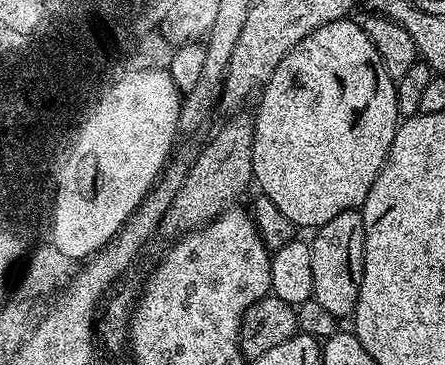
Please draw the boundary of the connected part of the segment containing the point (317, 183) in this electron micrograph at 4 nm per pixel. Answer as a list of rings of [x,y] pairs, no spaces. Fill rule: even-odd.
[[[351,21],[330,22],[309,32],[309,36],[305,36],[305,40],[298,42],[285,56],[285,60],[281,60],[281,64],[277,64],[273,76],[269,76],[266,86],[263,87],[257,98],[259,111],[254,111],[253,114],[255,123],[253,182],[256,187],[259,185],[263,189],[260,190],[262,197],[273,200],[273,204],[277,204],[277,208],[281,208],[284,216],[289,216],[289,220],[296,228],[303,228],[303,226],[318,228],[329,224],[329,220],[333,220],[333,216],[341,216],[341,212],[359,210],[364,200],[369,196],[369,188],[373,188],[373,180],[377,180],[377,176],[385,164],[387,153],[393,144],[393,136],[399,130],[401,115],[397,108],[397,96],[395,95],[396,79],[391,78],[389,72],[385,72],[381,56],[377,52],[377,48],[373,48],[362,25],[358,21]]]

